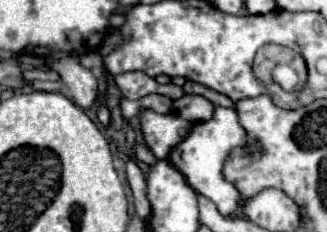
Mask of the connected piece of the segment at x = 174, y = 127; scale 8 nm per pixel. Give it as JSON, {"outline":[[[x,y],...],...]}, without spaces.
{"outline":[[[152,110],[142,112],[144,140],[156,158],[166,158],[170,148],[188,134],[188,128],[190,122],[178,118],[176,114],[156,114]]]}

